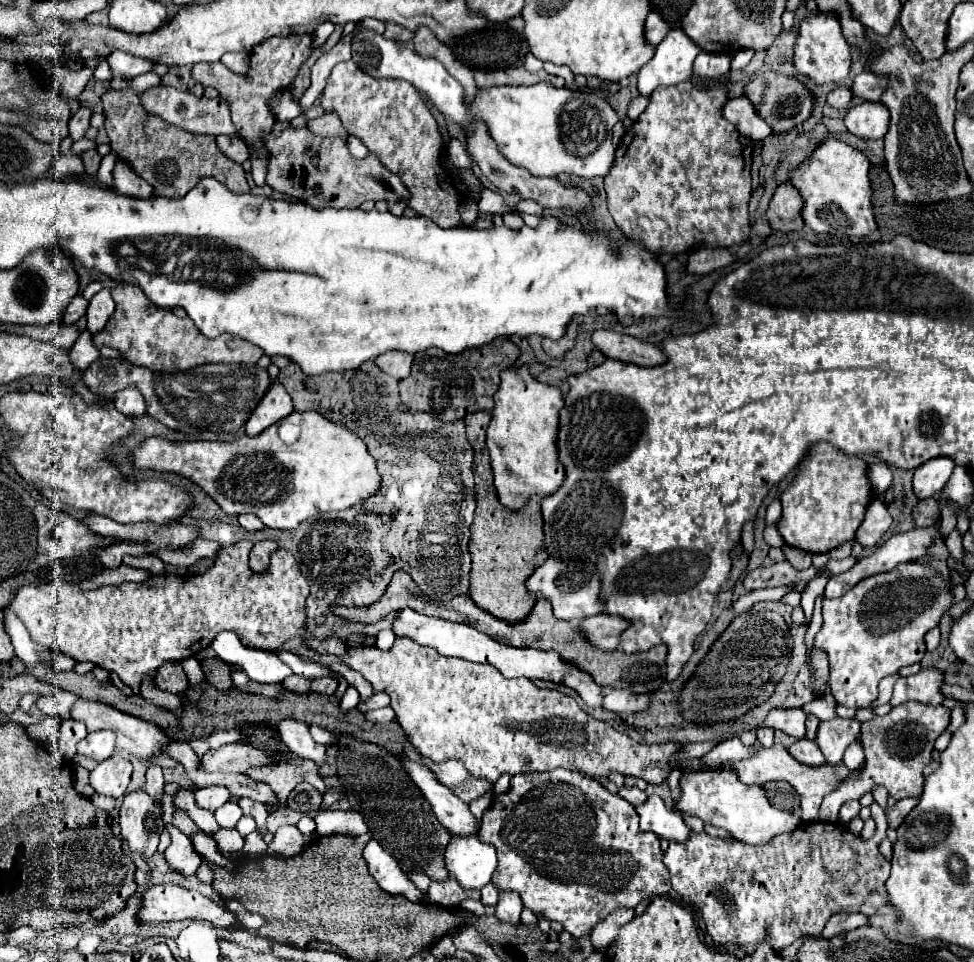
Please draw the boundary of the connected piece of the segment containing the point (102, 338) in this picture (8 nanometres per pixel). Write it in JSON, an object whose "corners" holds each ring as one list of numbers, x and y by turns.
{"corners":[[117,284,111,292,117,308,109,318,105,330,93,338,93,344,123,352,123,356,135,366,145,366,153,372,175,372,211,362,255,364,263,356,263,350,259,346,253,346,243,338,233,338,233,334,221,334,211,340,205,338,189,316,177,318,171,310,153,306,153,302,145,298,145,292,139,286]]}

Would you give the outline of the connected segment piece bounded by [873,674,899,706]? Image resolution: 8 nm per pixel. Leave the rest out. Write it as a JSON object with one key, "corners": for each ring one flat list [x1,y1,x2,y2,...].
{"corners":[[893,674,893,676,885,676,879,684,879,698,873,702,873,706,879,706,879,704,885,704,891,700,891,692,893,692,893,686,895,682,899,680,899,674]]}

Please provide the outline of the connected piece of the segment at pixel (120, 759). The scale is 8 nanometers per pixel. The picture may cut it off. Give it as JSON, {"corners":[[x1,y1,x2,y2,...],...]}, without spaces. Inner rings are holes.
{"corners":[[113,754,91,772,91,786,97,794,121,798,131,780,131,760,123,754]]}

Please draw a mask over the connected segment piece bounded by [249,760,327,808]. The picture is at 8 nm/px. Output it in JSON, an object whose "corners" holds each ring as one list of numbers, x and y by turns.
{"corners":[[305,760,303,764,291,764,291,766,289,766,289,764,281,764,281,766,251,768,249,774,251,774,253,778,259,778,259,780,263,780,265,784,269,784,283,808,287,807,287,798,291,790,293,790,299,782,303,782,303,780,311,782,311,786,317,788,322,795,324,795,325,790,327,790,323,778,321,778,321,776,317,774,317,770,315,770,313,760]]}

